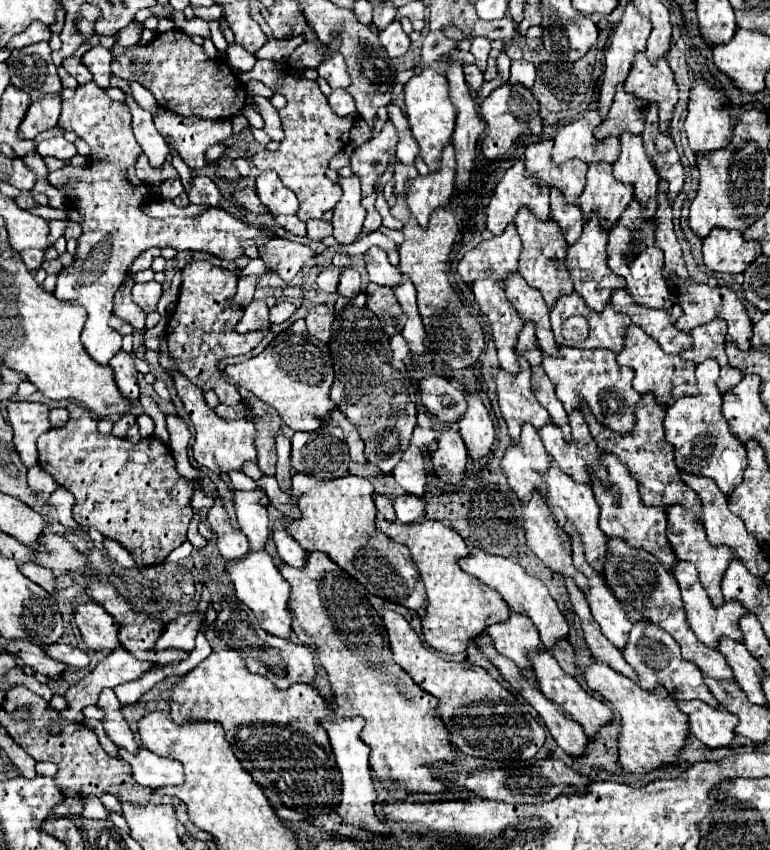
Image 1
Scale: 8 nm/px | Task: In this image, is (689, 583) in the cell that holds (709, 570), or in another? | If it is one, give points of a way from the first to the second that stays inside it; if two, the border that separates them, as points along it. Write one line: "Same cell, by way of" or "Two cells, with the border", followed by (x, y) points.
Two cells, with the border (677, 562), (683, 561), (696, 565), (701, 584), (704, 586), (705, 592), (707, 592), (709, 600), (715, 608), (721, 607), (725, 602)

